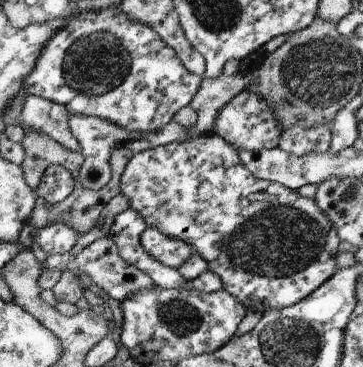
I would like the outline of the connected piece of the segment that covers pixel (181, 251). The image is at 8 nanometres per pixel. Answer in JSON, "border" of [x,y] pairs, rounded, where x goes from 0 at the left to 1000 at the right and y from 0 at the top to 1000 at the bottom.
{"border":[[[405,619],[388,640],[391,673],[463,728],[490,736],[507,711],[523,706],[523,695],[540,689],[532,665],[512,662],[510,654],[474,651],[435,629],[433,619]]]}

